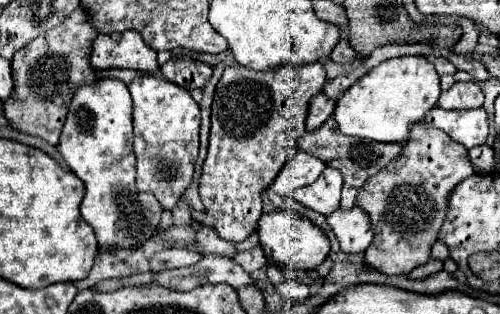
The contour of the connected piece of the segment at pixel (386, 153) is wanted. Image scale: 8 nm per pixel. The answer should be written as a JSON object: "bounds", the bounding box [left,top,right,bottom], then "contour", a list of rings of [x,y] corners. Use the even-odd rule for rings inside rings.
{"bounds":[297,116,401,210],"contour":[[[329,116],[329,120],[321,128],[317,128],[315,132],[305,132],[305,136],[301,136],[297,140],[297,146],[301,152],[317,156],[327,166],[333,166],[343,174],[345,182],[343,182],[341,210],[353,208],[357,192],[361,190],[361,184],[365,184],[369,176],[377,174],[385,164],[395,160],[401,152],[401,144],[373,144],[369,140],[353,140],[353,136],[341,134],[341,130],[337,128],[337,120],[333,120],[333,116]]]}

